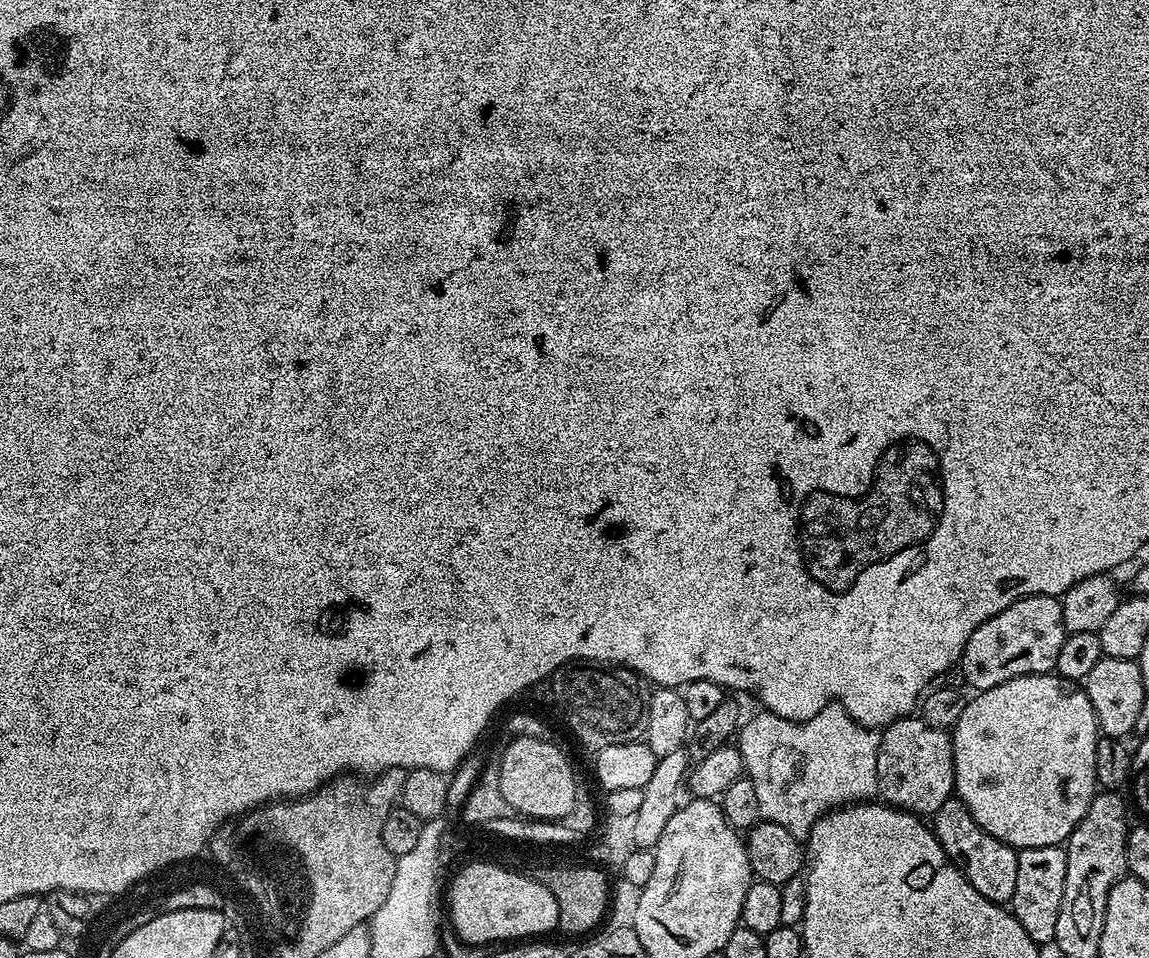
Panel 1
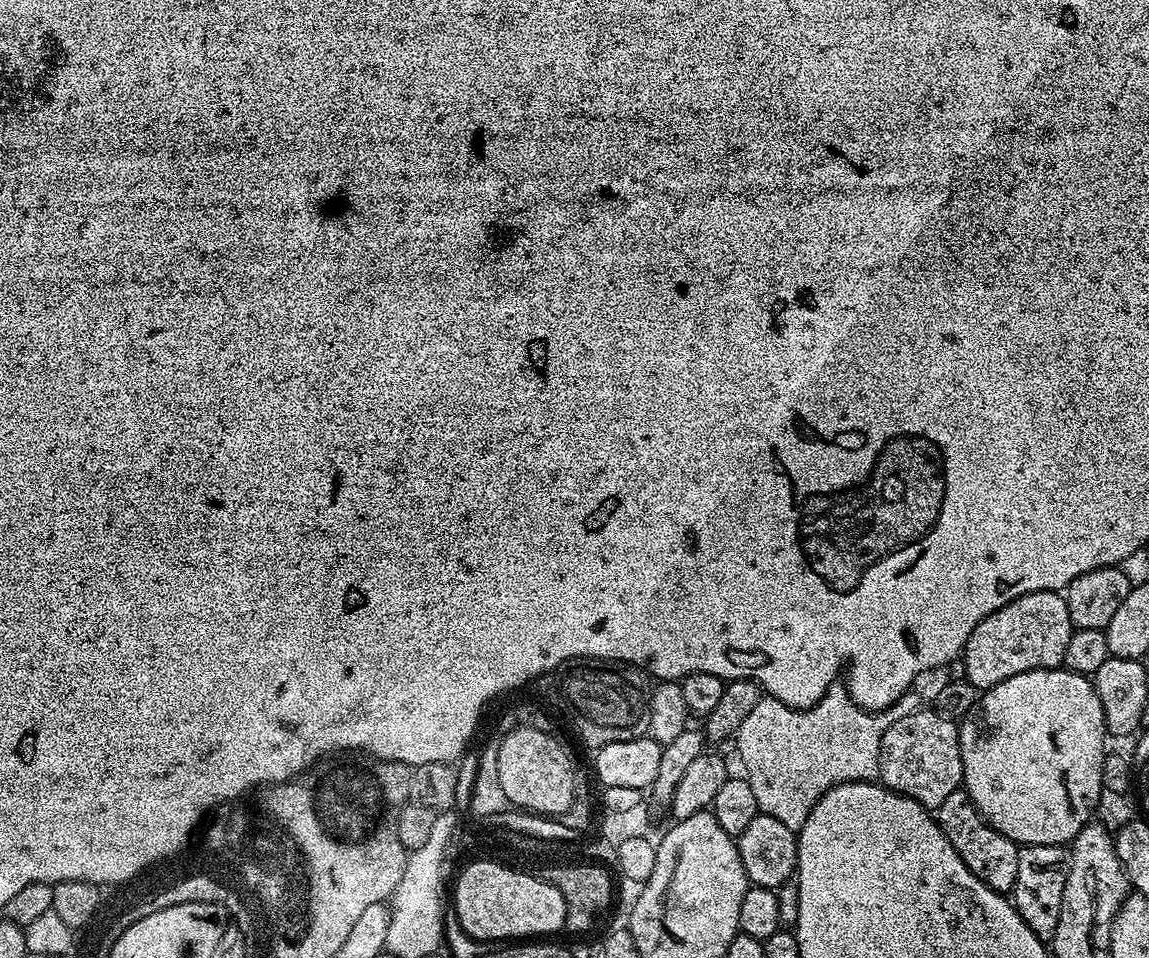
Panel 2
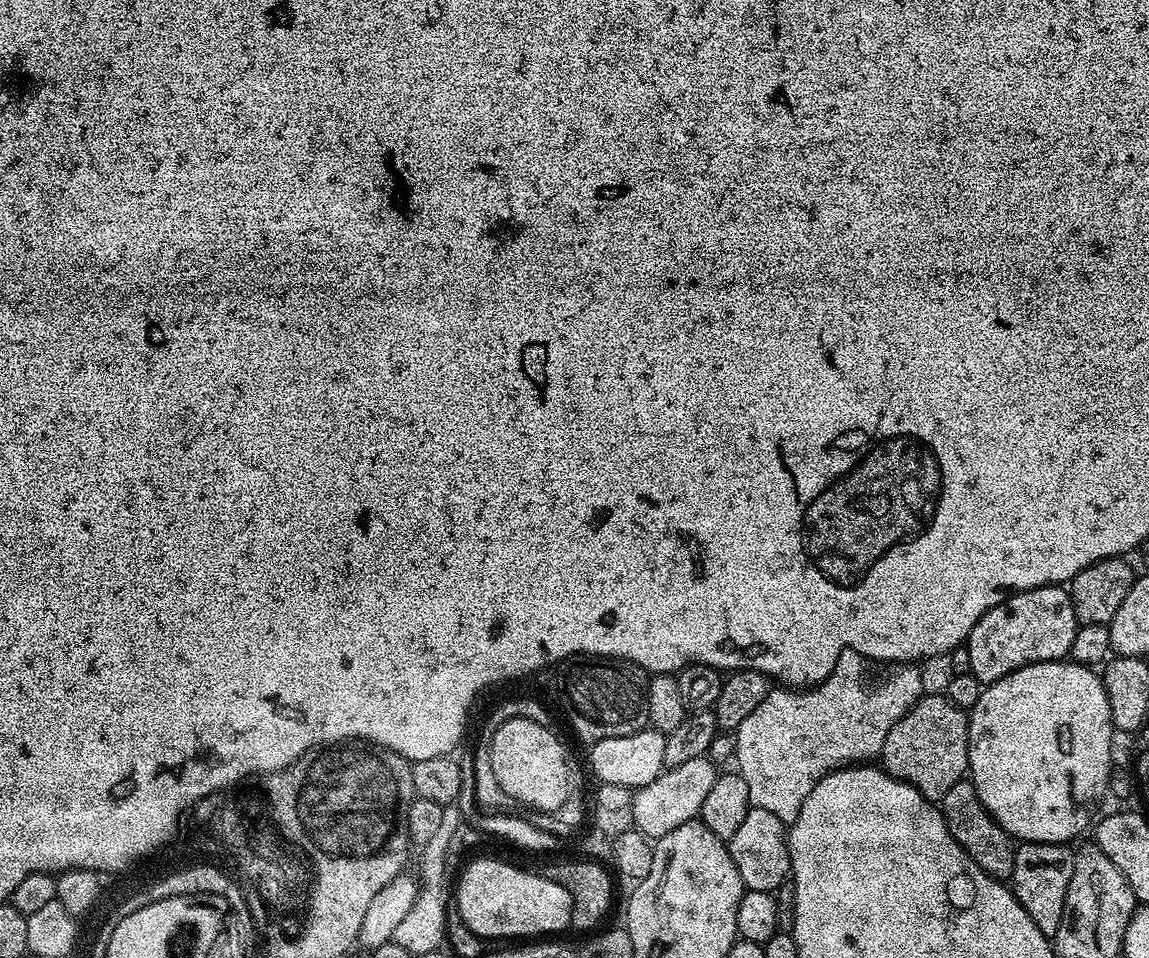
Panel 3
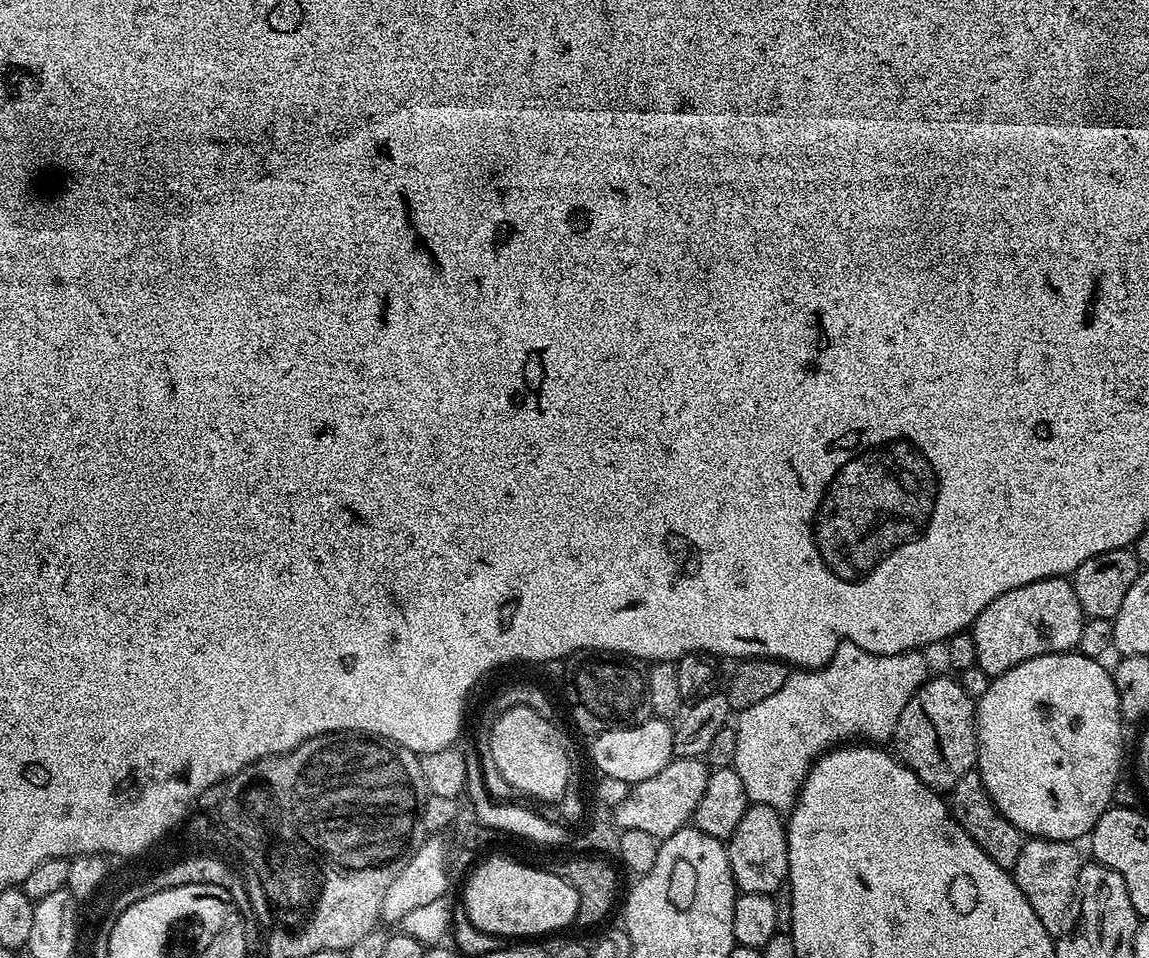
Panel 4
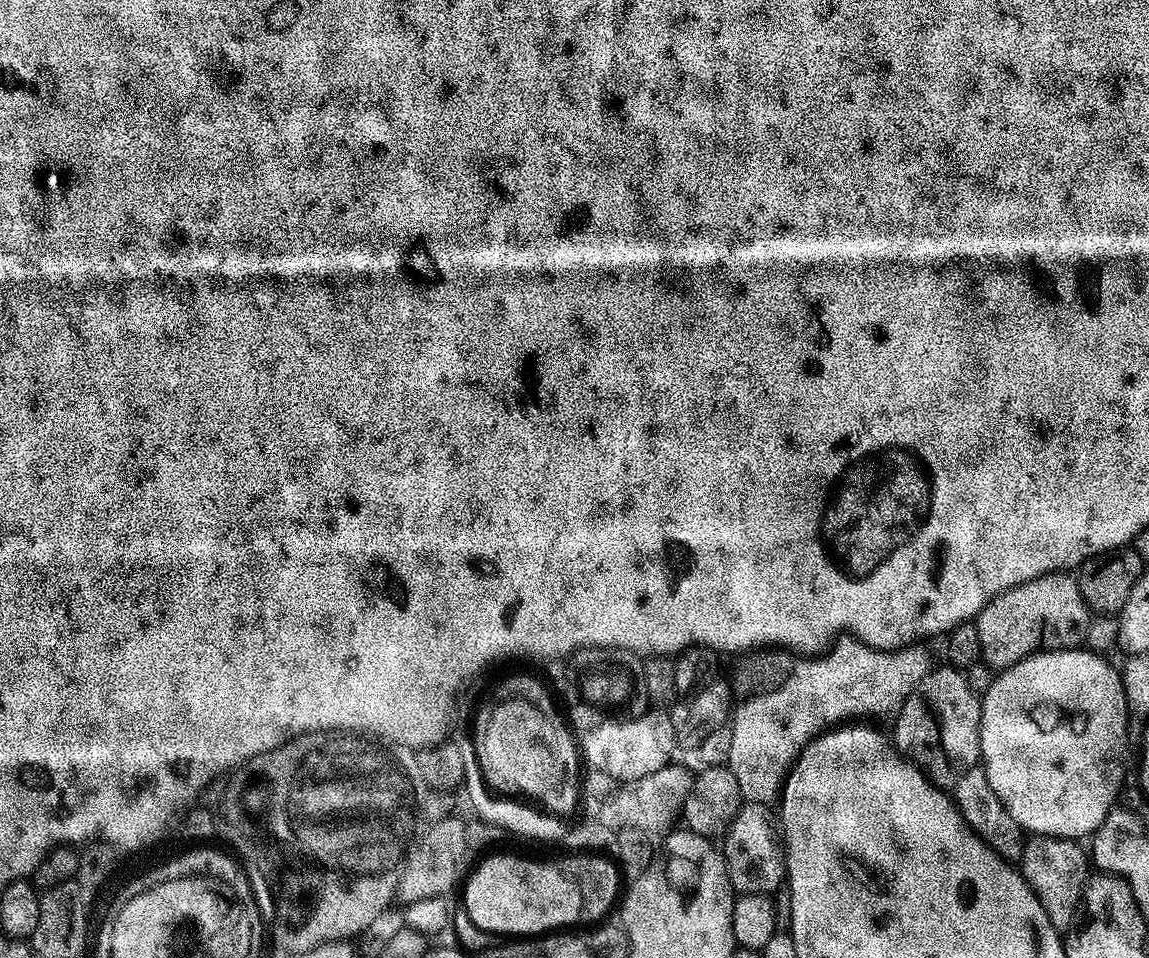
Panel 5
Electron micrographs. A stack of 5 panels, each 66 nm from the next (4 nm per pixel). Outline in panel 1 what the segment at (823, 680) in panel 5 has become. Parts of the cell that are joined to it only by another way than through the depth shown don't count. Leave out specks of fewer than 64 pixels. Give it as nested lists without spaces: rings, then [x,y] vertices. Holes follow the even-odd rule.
[[[835,702],[809,720],[787,720],[760,710],[753,720],[745,719],[738,732],[743,771],[754,782],[761,817],[801,838],[811,834],[813,826],[832,809],[868,802],[877,795],[879,745],[879,731],[854,722]]]

